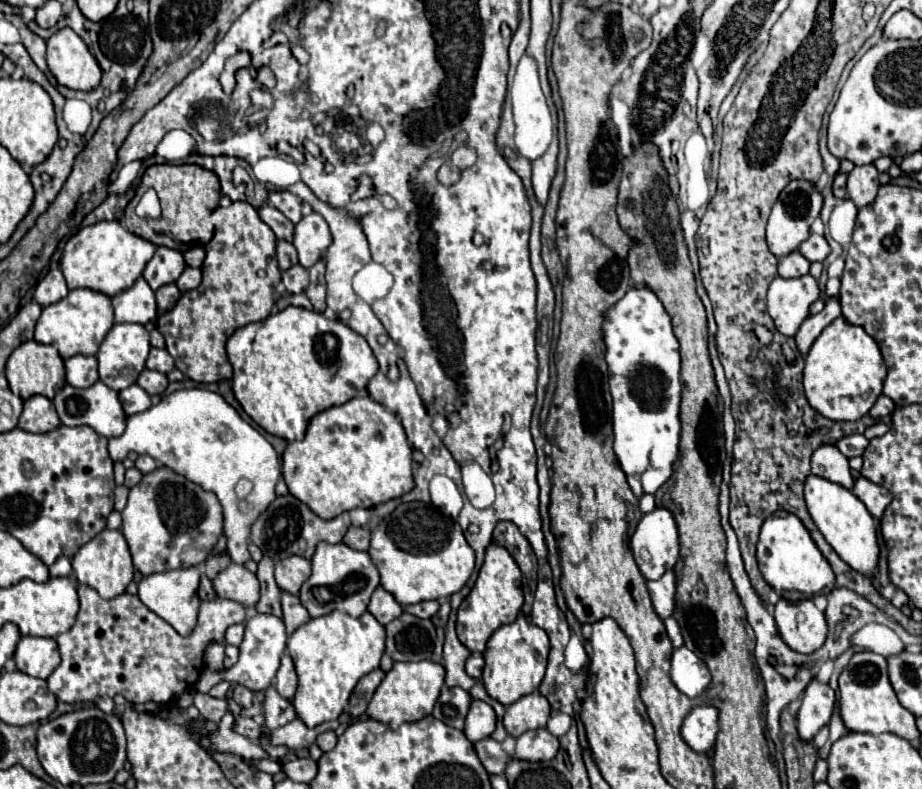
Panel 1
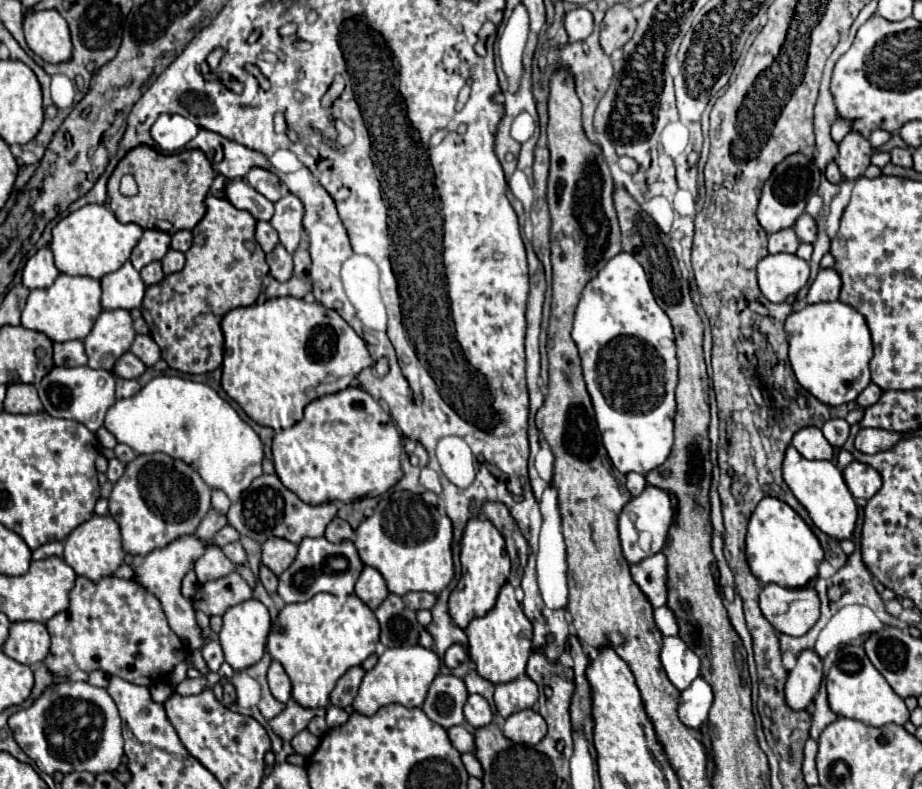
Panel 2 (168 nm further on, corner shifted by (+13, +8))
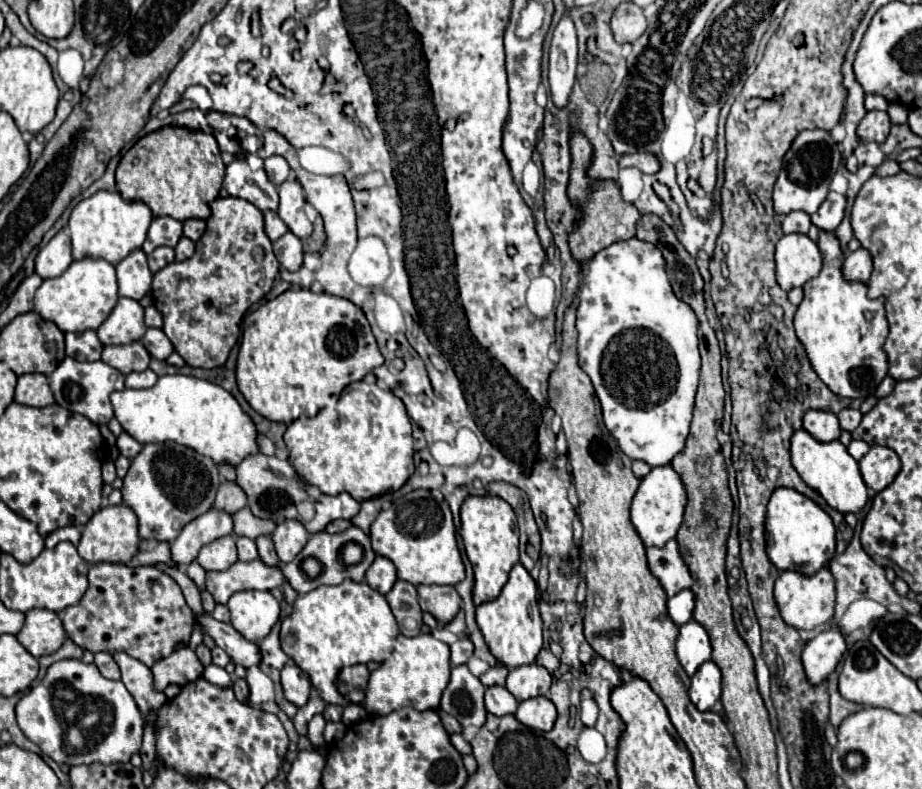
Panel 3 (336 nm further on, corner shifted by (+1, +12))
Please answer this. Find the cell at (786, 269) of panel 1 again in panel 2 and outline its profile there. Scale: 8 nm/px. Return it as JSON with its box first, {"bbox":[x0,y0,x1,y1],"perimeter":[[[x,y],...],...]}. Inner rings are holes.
{"bbox":[768,227,800,253],"perimeter":[[[792,227],[780,229],[776,233],[768,235],[768,251],[770,253],[796,253],[800,241]]]}

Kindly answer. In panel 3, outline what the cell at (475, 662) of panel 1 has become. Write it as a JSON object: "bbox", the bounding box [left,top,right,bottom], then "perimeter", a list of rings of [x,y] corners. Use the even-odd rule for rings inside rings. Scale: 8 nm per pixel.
{"bbox":[450,637,474,667],"perimeter":[[[464,637],[464,639],[458,639],[456,643],[452,643],[450,649],[452,649],[450,663],[452,663],[452,667],[456,667],[456,665],[464,665],[472,657],[474,645],[472,645],[472,641],[468,637]]]}

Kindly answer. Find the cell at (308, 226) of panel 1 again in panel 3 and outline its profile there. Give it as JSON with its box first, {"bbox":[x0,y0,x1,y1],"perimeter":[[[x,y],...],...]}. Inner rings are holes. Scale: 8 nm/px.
{"bbox":[278,181,312,241],"perimeter":[[[284,181],[282,185],[278,185],[278,195],[280,195],[278,207],[280,219],[288,225],[288,229],[296,237],[300,237],[302,241],[308,239],[312,235],[312,223],[304,213],[306,197],[302,185],[298,181]]]}

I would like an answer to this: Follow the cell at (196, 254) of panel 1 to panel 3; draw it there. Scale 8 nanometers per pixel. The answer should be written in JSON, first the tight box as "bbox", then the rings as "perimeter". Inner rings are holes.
{"bbox":[184,219,206,241],"perimeter":[[[188,219],[184,223],[184,235],[192,241],[198,241],[204,231],[206,231],[206,221],[202,221],[202,219]]]}

